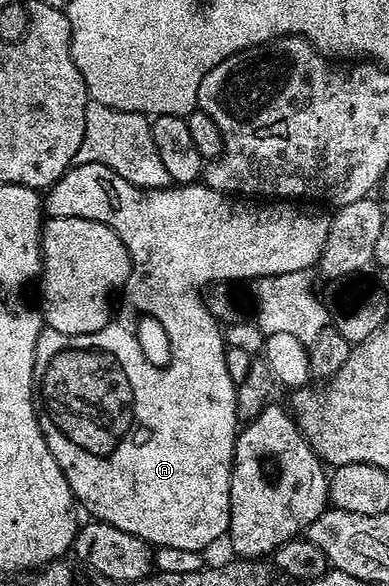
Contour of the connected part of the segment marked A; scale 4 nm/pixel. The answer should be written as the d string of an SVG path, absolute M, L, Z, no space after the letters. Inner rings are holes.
M75 164L68 168L66 174L53 187L45 192L45 212L48 217L72 216L73 218L93 219L111 227L128 248L132 258L131 284L127 288L127 308L123 308L123 316L119 320L111 317L108 324L96 333L70 336L58 330L44 327L37 338L35 351L35 413L43 431L45 442L57 458L61 470L71 487L71 494L88 512L88 517L96 521L117 526L117 530L125 530L125 534L137 534L145 543L159 547L191 550L202 553L214 540L228 535L231 527L231 467L235 465L235 441L240 422L235 405L236 385L229 378L229 366L225 366L228 347L225 343L225 332L220 321L207 309L204 289L212 282L232 282L231 280L250 280L255 282L260 277L287 274L289 271L314 269L319 262L319 255L325 246L325 238L329 234L331 216L328 213L314 212L314 207L298 208L295 202L248 202L243 198L213 190L207 184L175 184L165 188L148 188L146 190L127 182L109 166L99 164ZM153 314L156 325L167 335L171 343L171 361L167 368L159 368L156 362L149 362L135 348L133 329L135 316Z

